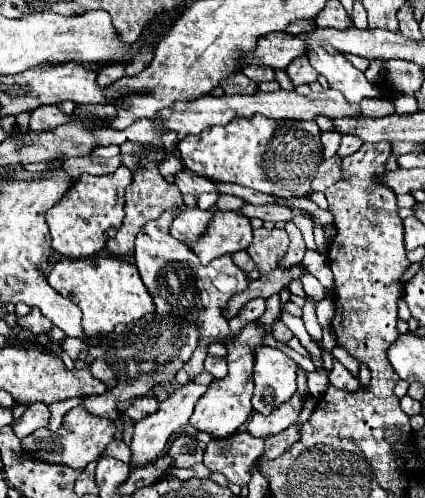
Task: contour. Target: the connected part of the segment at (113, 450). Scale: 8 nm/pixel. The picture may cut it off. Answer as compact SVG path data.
M113 440L113 442L105 448L103 454L105 454L105 456L111 456L111 458L115 458L115 460L121 460L121 462L125 462L125 464L131 462L131 450L129 450L129 446L125 446L125 442L119 442L119 440Z

